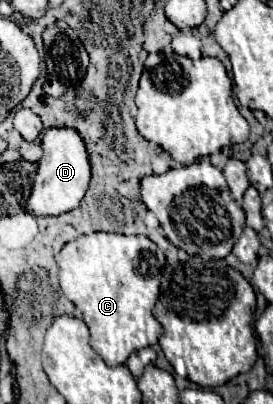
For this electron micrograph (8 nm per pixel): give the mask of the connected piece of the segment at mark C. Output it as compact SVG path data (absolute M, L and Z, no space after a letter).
M92 232L66 242L56 256L62 294L82 312L90 328L90 346L108 366L126 364L132 352L154 346L164 332L152 316L162 278L156 252L156 244L146 236Z

